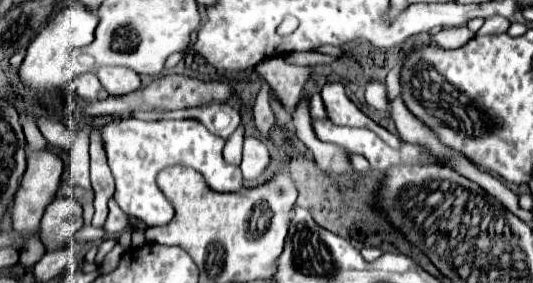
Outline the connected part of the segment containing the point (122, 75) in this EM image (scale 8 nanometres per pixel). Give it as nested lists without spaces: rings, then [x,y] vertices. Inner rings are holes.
[[[102,68],[96,76],[110,96],[130,94],[140,88],[140,76],[128,68]]]

